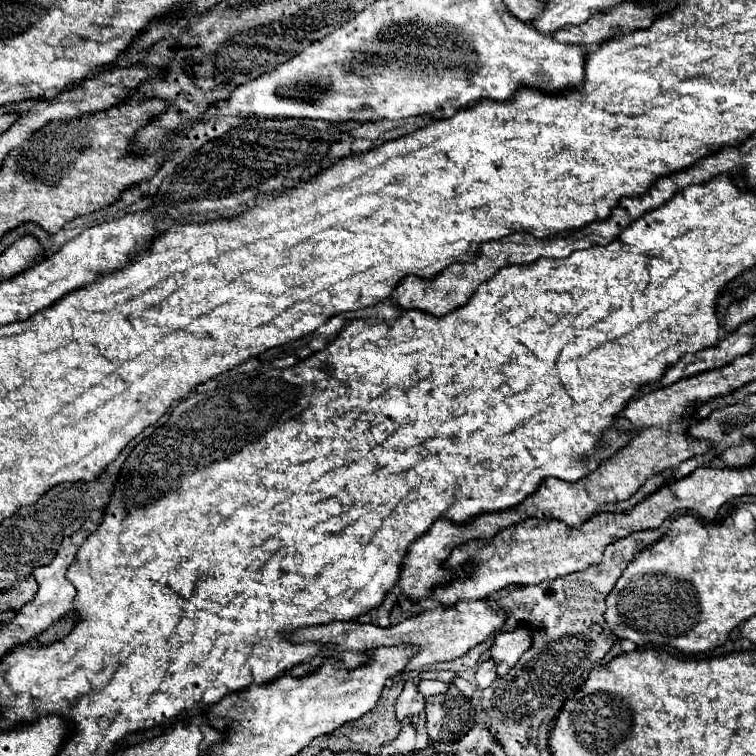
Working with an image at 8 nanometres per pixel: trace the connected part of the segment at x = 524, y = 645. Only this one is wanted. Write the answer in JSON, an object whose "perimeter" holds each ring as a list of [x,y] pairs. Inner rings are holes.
{"perimeter":[[[519,625],[515,631],[503,631],[495,637],[491,647],[493,661],[497,661],[499,677],[507,675],[519,657],[531,647],[533,643],[533,629],[529,625]]]}

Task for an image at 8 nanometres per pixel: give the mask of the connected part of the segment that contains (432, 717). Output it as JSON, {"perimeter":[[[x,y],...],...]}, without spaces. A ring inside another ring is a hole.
{"perimeter":[[[455,685],[445,695],[427,697],[427,733],[429,743],[459,741],[475,725],[475,709]]]}

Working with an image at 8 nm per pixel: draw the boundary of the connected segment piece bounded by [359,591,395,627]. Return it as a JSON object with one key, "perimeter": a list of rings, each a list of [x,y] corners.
{"perimeter":[[[389,591],[389,595],[385,597],[385,601],[383,601],[377,609],[361,615],[359,621],[361,621],[361,623],[373,623],[373,625],[379,625],[379,627],[389,627],[389,611],[391,611],[391,607],[393,607],[393,603],[391,603],[391,597],[393,597],[393,595],[395,595],[395,593]]]}

